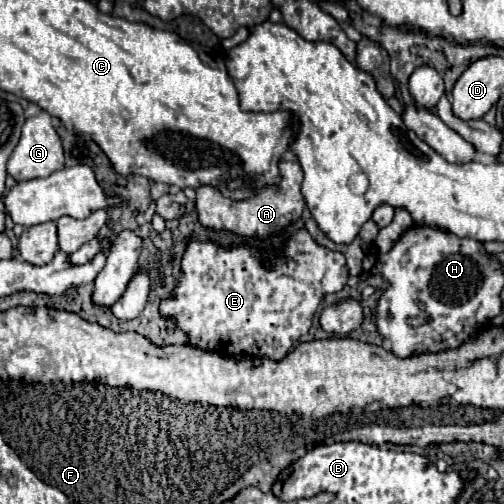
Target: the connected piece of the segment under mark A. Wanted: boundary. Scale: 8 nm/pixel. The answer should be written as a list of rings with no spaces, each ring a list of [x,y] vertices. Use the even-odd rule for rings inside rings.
[[[280,162],[280,174],[282,180],[276,186],[268,186],[262,188],[260,192],[256,192],[252,198],[244,200],[244,202],[236,202],[230,198],[224,198],[216,188],[212,186],[200,186],[196,190],[196,212],[198,212],[198,222],[204,228],[210,230],[228,230],[234,232],[238,236],[244,238],[268,238],[268,236],[278,236],[282,234],[292,222],[296,222],[298,218],[302,218],[304,214],[304,198],[300,192],[300,184],[302,184],[302,168],[298,162]]]

